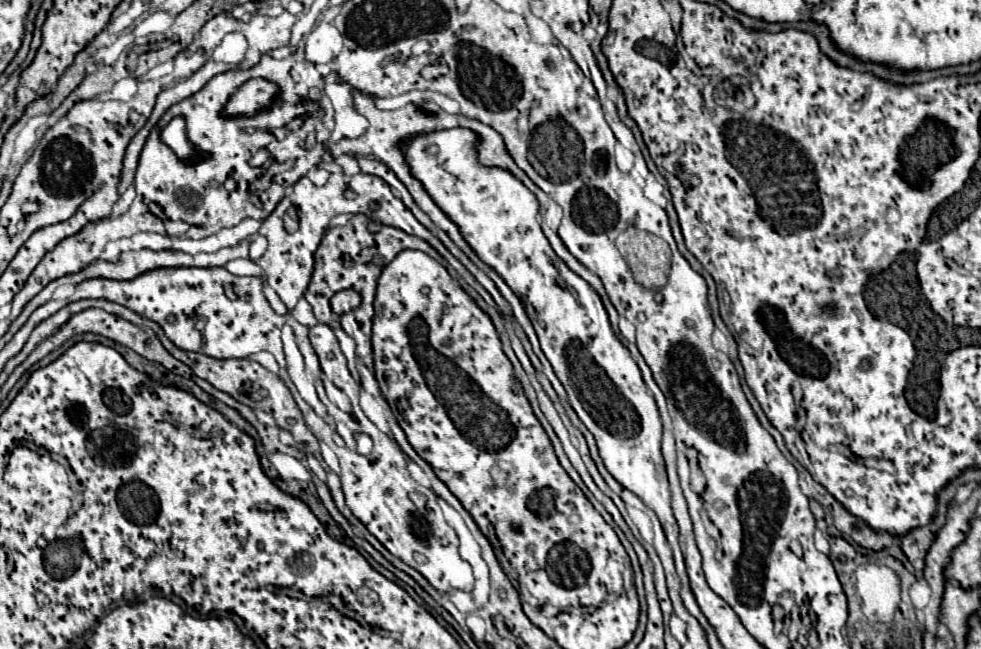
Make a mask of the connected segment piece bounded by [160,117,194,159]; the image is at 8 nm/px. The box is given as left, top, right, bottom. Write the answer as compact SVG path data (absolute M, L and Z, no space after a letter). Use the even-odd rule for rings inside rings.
M174 117L162 131L160 131L160 141L166 143L180 159L190 159L194 157L194 149L190 147L190 141L184 133L184 123L182 117Z

